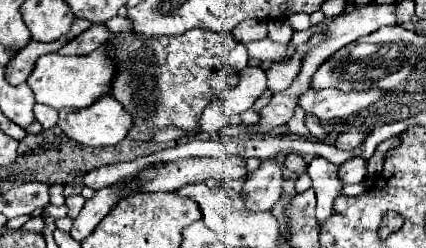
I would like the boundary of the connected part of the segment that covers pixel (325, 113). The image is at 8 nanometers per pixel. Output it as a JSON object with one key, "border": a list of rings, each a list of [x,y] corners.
{"border":[[[335,88],[325,90],[307,90],[299,98],[299,106],[305,114],[315,116],[321,122],[341,120],[351,114],[357,114],[363,108],[369,108],[383,96],[383,90],[367,90],[367,92],[341,92]]]}

